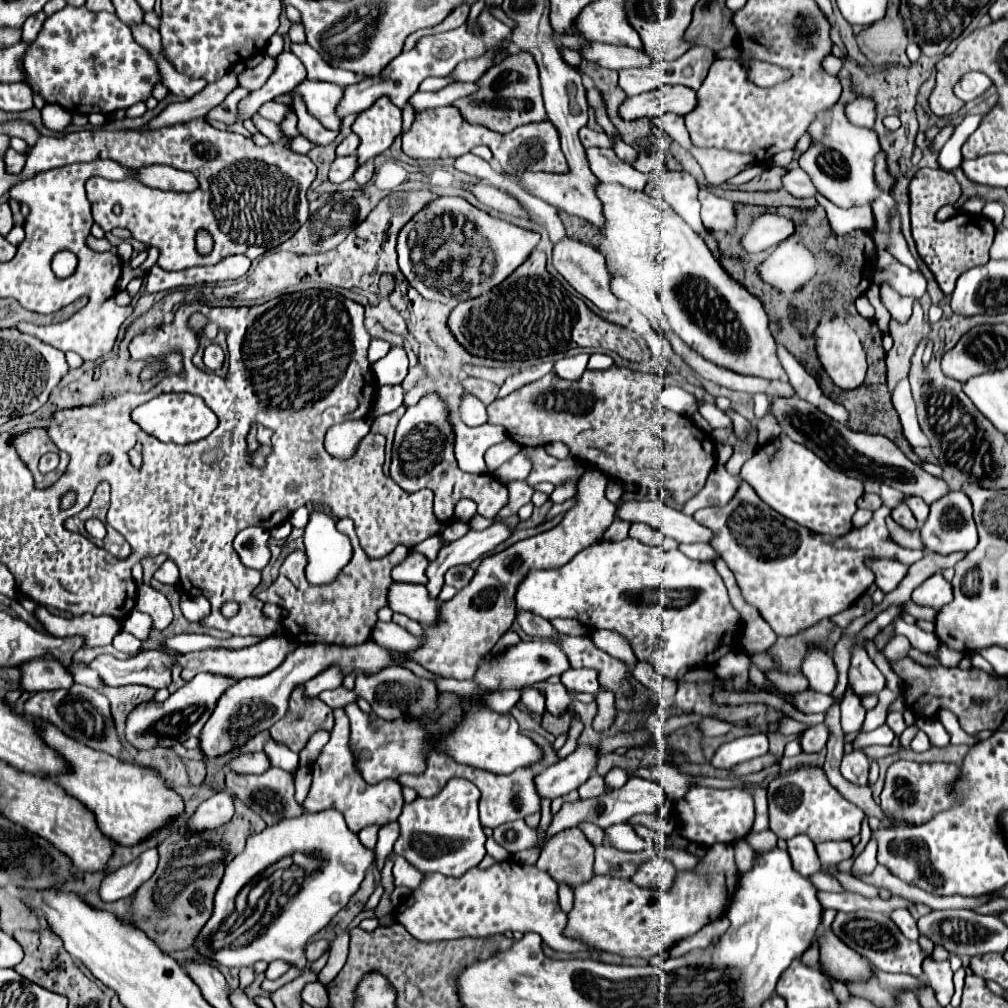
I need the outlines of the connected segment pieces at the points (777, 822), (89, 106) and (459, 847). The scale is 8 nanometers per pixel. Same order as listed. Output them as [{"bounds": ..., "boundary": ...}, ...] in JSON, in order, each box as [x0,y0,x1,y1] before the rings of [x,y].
[{"bounds":[768,766,864,842],"boundary":[[[804,766],[790,770],[784,776],[774,778],[768,784],[768,810],[770,810],[770,830],[778,838],[792,838],[796,834],[808,834],[812,842],[824,840],[850,840],[860,834],[860,822],[864,812],[848,802],[826,778],[822,766]]]},{"bounds":[24,6,160,114],"boundary":[[[66,6],[60,12],[48,16],[38,38],[24,54],[24,66],[28,70],[32,88],[40,92],[48,104],[58,104],[80,114],[110,114],[118,108],[130,108],[138,100],[146,100],[154,82],[160,80],[154,60],[134,42],[128,26],[124,26],[116,14],[90,12],[86,6]]]},{"bounds":[394,778,486,878],"boundary":[[[450,778],[436,796],[418,796],[414,802],[404,804],[398,818],[400,838],[394,844],[394,854],[406,858],[424,874],[440,872],[458,878],[474,868],[486,856],[486,836],[478,820],[478,798],[480,790],[472,782],[466,778]]]}]

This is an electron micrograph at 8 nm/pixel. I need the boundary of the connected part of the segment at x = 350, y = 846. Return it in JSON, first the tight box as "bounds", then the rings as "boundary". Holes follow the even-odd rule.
{"bounds":[194,812,374,968],"boundary":[[[320,812],[320,814],[302,814],[300,818],[290,818],[284,822],[278,822],[276,826],[264,828],[260,834],[254,834],[248,838],[244,852],[240,852],[232,862],[226,864],[224,876],[218,884],[218,890],[214,894],[214,910],[204,928],[198,932],[194,940],[196,952],[206,958],[214,960],[222,966],[252,966],[258,960],[272,962],[272,960],[286,960],[290,964],[296,964],[300,968],[306,966],[306,944],[308,940],[320,932],[338,910],[342,910],[350,896],[358,890],[360,882],[364,880],[366,868],[374,862],[374,850],[368,850],[360,844],[358,836],[352,834],[342,818],[340,812]],[[294,852],[304,852],[308,856],[318,858],[318,868],[304,878],[298,892],[290,896],[290,900],[280,906],[280,910],[272,916],[272,922],[266,926],[262,934],[258,934],[250,944],[234,950],[210,950],[208,938],[216,928],[224,922],[224,918],[234,912],[234,898],[238,890],[242,890],[244,884],[248,884],[256,874],[264,872],[268,866],[278,862],[284,856],[292,856]]]}

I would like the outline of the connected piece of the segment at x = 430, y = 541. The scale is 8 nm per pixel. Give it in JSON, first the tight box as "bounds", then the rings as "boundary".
{"bounds":[410,535,442,562],"boundary":[[[435,535],[415,545],[410,552],[420,552],[420,554],[424,554],[432,562],[436,559],[441,548],[442,539],[438,535]]]}

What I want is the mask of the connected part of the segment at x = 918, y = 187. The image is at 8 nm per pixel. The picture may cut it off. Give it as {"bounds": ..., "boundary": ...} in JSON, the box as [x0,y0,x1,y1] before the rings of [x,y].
{"bounds":[908,168,995,294],"boundary":[[[922,168],[914,174],[908,192],[912,194],[910,202],[910,218],[912,218],[912,236],[916,244],[917,252],[922,260],[928,264],[932,274],[936,276],[938,286],[944,294],[952,294],[958,276],[972,268],[989,261],[989,250],[995,236],[995,226],[982,216],[972,216],[966,213],[957,213],[946,222],[936,220],[936,212],[942,206],[954,205],[960,198],[962,191],[956,180],[944,182],[946,186],[940,186],[940,174],[942,170]]]}

